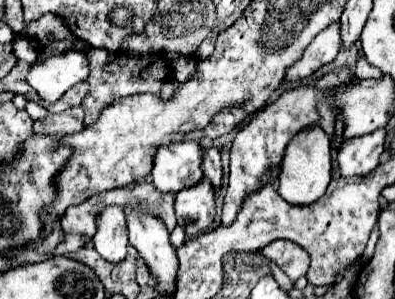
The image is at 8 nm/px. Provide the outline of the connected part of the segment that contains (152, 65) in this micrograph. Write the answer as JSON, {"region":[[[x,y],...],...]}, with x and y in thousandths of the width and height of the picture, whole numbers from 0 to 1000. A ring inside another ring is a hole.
{"region":[[[220,164],[225,197],[225,304],[210,324],[210,371],[215,371],[215,418],[235,418],[251,391],[251,371],[276,358],[291,331],[327,324],[342,311],[382,311],[403,324],[408,284],[438,258],[438,231],[428,224],[423,197],[408,177],[387,184],[316,184],[316,177],[271,177],[251,164]]]}

